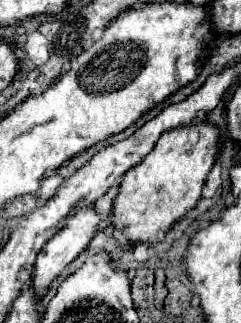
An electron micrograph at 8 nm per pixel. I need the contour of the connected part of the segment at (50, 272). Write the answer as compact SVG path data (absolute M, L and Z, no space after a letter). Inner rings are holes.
M88 206L80 212L76 212L74 218L70 218L66 222L66 226L40 250L40 254L36 258L36 264L34 264L34 274L32 274L32 288L34 288L34 294L38 298L46 294L50 284L54 280L58 280L58 276L64 272L64 268L86 248L86 244L92 240L92 236L100 228L100 222L102 222L102 218L100 218L98 212L94 212L94 206Z

